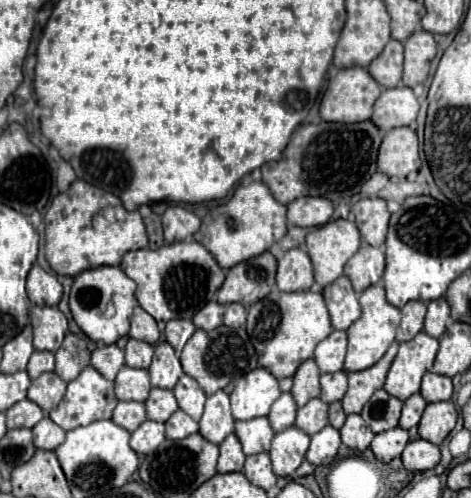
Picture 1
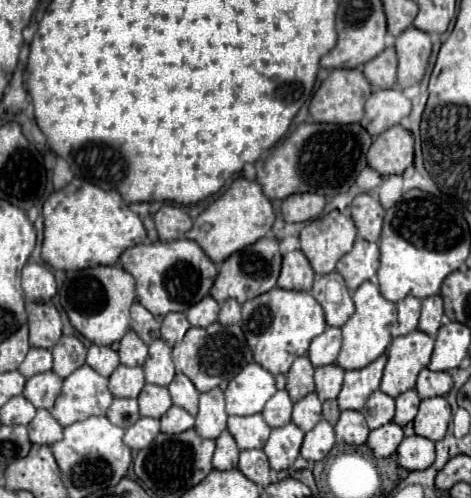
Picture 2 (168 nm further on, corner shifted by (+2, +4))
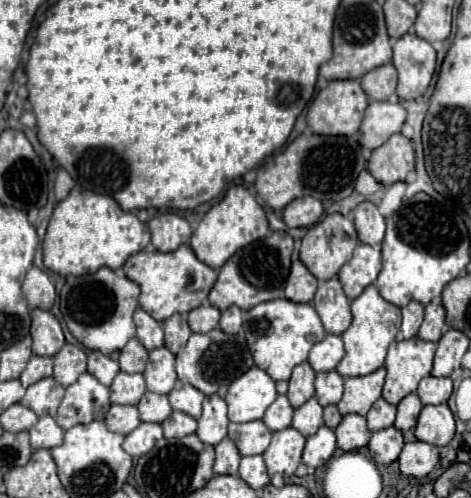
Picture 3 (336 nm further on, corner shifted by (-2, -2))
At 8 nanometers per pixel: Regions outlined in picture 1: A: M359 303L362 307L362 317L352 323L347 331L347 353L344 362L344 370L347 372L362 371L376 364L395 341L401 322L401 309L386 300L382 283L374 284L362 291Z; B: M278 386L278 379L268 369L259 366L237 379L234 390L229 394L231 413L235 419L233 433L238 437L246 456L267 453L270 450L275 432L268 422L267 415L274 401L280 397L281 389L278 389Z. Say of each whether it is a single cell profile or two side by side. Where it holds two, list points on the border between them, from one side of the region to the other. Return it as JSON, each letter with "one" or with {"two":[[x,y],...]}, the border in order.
{"A":"one","B":{"two":[[266,416],[250,418],[235,420]]}}

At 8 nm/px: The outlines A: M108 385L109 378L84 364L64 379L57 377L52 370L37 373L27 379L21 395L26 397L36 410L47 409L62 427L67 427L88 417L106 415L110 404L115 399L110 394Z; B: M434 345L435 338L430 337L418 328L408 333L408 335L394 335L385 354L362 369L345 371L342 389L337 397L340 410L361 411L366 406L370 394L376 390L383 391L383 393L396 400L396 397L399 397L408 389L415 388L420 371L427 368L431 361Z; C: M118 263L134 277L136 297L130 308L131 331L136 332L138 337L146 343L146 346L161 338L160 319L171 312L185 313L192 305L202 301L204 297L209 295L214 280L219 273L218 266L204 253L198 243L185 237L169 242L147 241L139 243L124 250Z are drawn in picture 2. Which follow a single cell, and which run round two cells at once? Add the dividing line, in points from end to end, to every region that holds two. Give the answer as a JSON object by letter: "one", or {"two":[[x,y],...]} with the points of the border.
{"A":{"two":[[63,379],[60,392],[49,412]]},"B":{"two":[[386,353],[386,361],[379,389]]},"C":{"two":[[135,300],[138,300],[159,319]]}}

